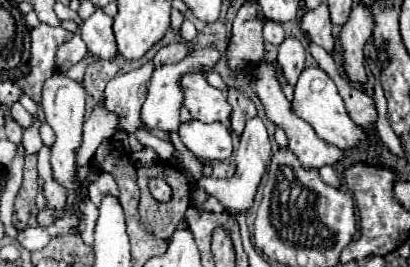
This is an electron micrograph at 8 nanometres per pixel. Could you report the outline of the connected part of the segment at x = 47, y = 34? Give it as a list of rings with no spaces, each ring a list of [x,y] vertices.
[[[39,24],[31,30],[31,72],[25,78],[17,80],[17,86],[33,100],[41,102],[41,86],[43,82],[57,72],[55,68],[55,48],[67,42],[73,34],[67,32],[63,26],[47,26]]]

